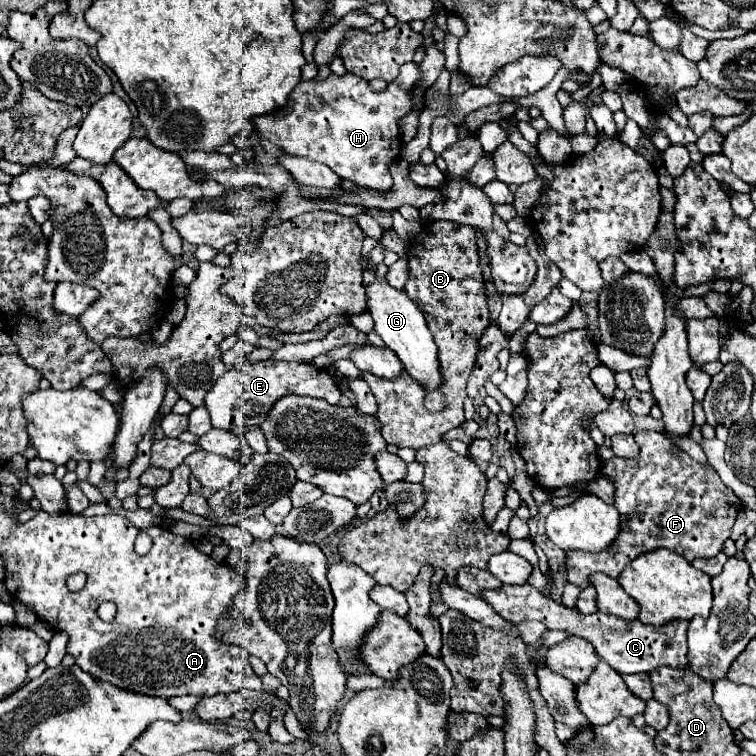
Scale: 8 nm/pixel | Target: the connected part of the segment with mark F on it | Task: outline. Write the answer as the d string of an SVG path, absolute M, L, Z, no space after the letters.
M641 431L635 433L635 441L641 447L637 457L613 457L601 465L601 473L615 485L613 499L621 513L621 533L617 535L617 541L601 553L565 553L567 581L581 589L589 585L589 575L601 571L609 577L619 577L629 561L659 547L667 547L687 561L715 557L723 549L723 543L743 509L741 499L723 485L713 467L679 451L663 433Z

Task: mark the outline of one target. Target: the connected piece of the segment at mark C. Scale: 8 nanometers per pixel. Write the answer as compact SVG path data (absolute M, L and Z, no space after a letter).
M525 583L525 585L503 585L499 591L487 591L487 593L483 593L483 599L501 617L505 617L511 623L523 623L523 621L535 619L535 621L545 623L547 629L561 629L561 631L567 631L571 635L579 635L579 637L587 639L597 649L597 655L603 661L607 661L621 675L623 673L645 673L645 671L657 669L661 665L667 665L667 667L683 667L683 665L687 665L687 635L685 633L687 633L689 621L669 621L669 625L661 625L661 629L657 629L655 625L645 625L639 619L619 621L619 617L613 617L613 615L607 615L607 613L599 613L599 611L593 613L593 615L581 615L575 609L569 609L569 607L565 607L561 603L555 603L549 595L537 591L529 583Z

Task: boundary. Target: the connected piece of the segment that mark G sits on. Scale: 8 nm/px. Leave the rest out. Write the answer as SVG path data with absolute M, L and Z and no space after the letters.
M375 279L369 285L365 285L365 295L367 295L369 313L375 321L375 333L385 341L389 349L395 351L395 355L401 359L407 373L427 389L427 399L425 399L427 409L433 413L441 411L445 407L445 399L441 397L441 391L439 391L441 369L437 361L437 345L433 337L429 335L427 321L421 309L403 291L391 287L387 279Z

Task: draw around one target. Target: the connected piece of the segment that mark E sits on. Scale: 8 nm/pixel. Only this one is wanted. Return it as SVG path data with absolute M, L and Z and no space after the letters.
M261 361L255 365L247 365L243 371L229 369L223 377L215 381L211 391L205 395L205 407L211 417L211 425L215 429L233 431L235 429L235 415L243 413L245 417L255 415L255 425L267 417L273 403L289 393L309 395L317 399L325 399L327 403L337 403L339 389L337 383L329 377L325 369L317 369L309 363L283 363L283 361Z

